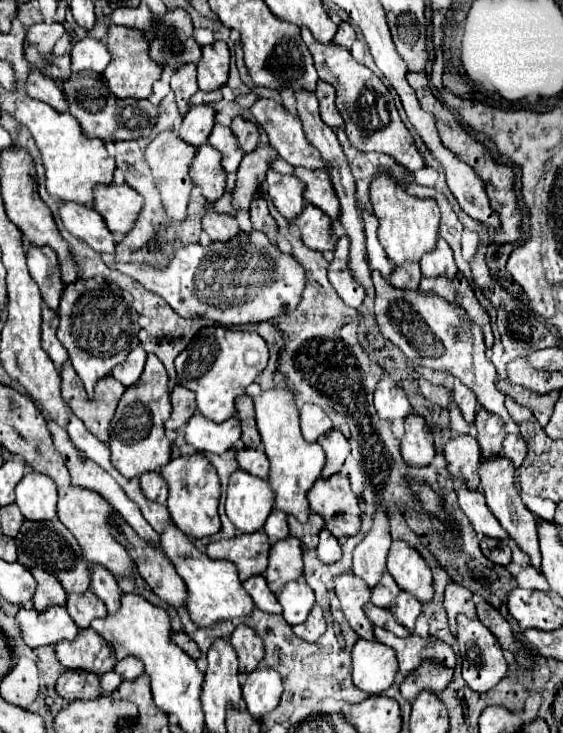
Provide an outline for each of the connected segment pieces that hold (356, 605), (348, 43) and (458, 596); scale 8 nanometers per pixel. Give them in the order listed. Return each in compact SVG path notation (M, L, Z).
M351 572L339 574L335 578L335 594L341 602L341 610L349 622L349 626L363 640L373 640L373 624L363 612L363 606L371 600L371 590Z
M343 22L343 24L339 24L339 30L337 30L337 34L335 34L335 38L333 38L333 42L335 44L341 44L343 48L351 48L353 46L353 42L355 42L355 30L347 24L347 22Z
M451 582L447 584L445 588L445 610L447 610L447 616L449 616L449 626L451 626L451 632L455 634L455 616L457 614L465 614L469 618L477 618L475 616L475 604L473 604L473 594Z

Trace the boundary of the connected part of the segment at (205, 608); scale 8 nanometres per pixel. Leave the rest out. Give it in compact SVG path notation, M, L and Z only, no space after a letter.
M173 524L161 536L161 546L163 546L163 552L167 554L167 558L173 562L177 574L183 578L183 582L187 586L187 594L189 594L187 610L189 610L191 620L199 628L209 628L219 622L231 620L231 618L249 618L251 616L251 612L255 610L255 604L253 604L253 598L241 586L233 562L207 558L207 554L199 552L193 546L193 542L189 540L189 536L185 536Z

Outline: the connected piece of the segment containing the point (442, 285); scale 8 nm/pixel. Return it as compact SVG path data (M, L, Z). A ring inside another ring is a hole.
M457 274L457 278L451 282L443 276L437 278L423 278L421 280L421 294L435 294L447 302L455 302L459 304L467 316L471 318L471 322L475 322L477 326L481 326L483 336L485 336L485 346L491 348L493 346L493 334L491 334L491 324L489 324L489 314L479 306L469 282Z

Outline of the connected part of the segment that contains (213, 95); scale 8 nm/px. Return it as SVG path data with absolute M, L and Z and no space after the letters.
M217 90L217 92L197 92L197 96L195 98L191 98L191 104L213 104L213 102L217 102L217 100L221 100L223 98L223 94L221 94L221 90Z

